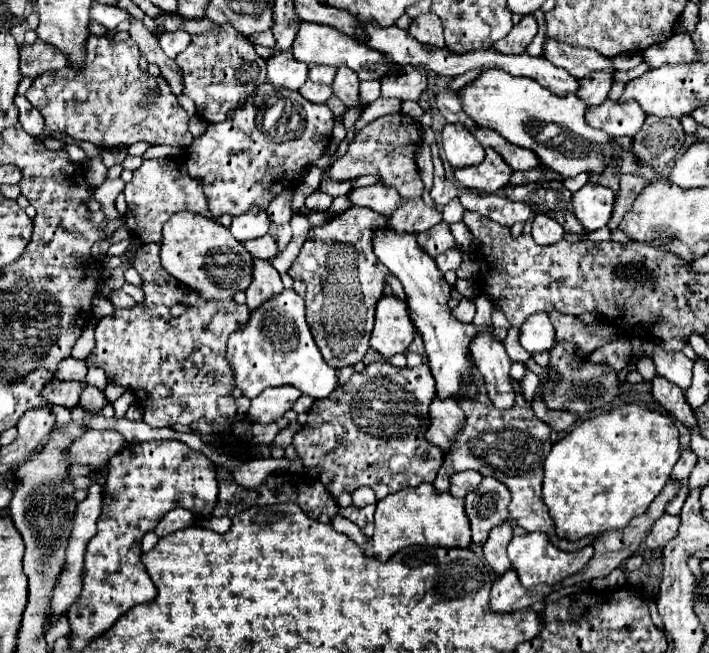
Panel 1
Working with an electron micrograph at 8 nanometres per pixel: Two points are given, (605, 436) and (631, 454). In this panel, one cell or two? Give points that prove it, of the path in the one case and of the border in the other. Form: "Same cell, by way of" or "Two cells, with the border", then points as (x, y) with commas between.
Same cell, by way of (619, 445)

